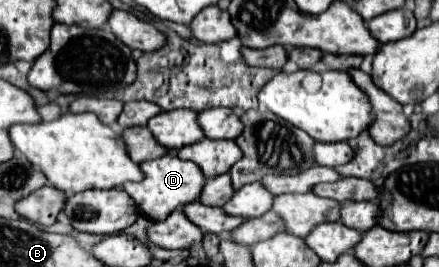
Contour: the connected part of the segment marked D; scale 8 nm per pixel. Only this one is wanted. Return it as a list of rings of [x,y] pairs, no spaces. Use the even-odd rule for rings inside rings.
[[[166,154],[156,160],[140,162],[140,170],[144,178],[140,182],[126,182],[122,190],[134,198],[140,212],[150,220],[164,220],[172,210],[194,202],[198,198],[198,192],[202,190],[202,184],[206,182],[204,174],[194,162],[180,160],[176,154]]]

